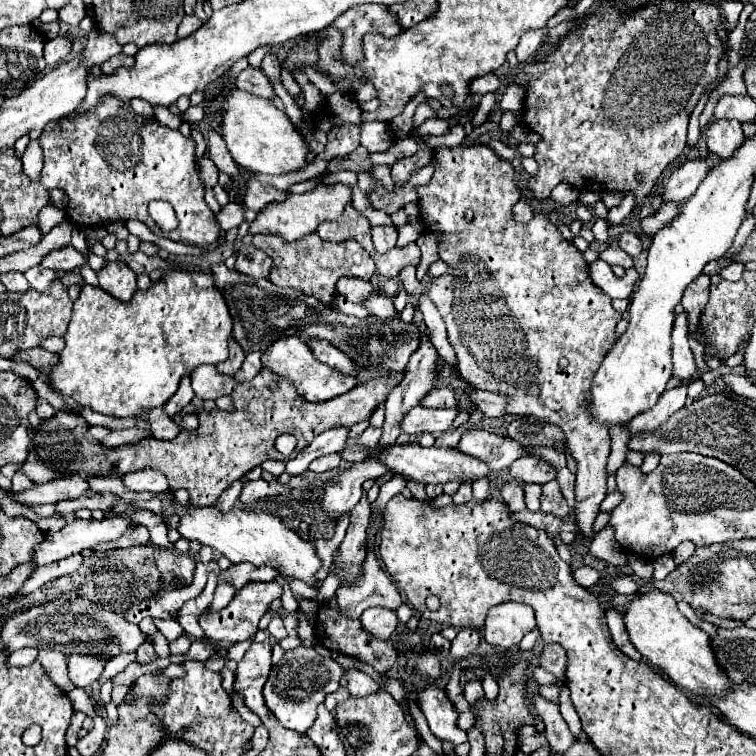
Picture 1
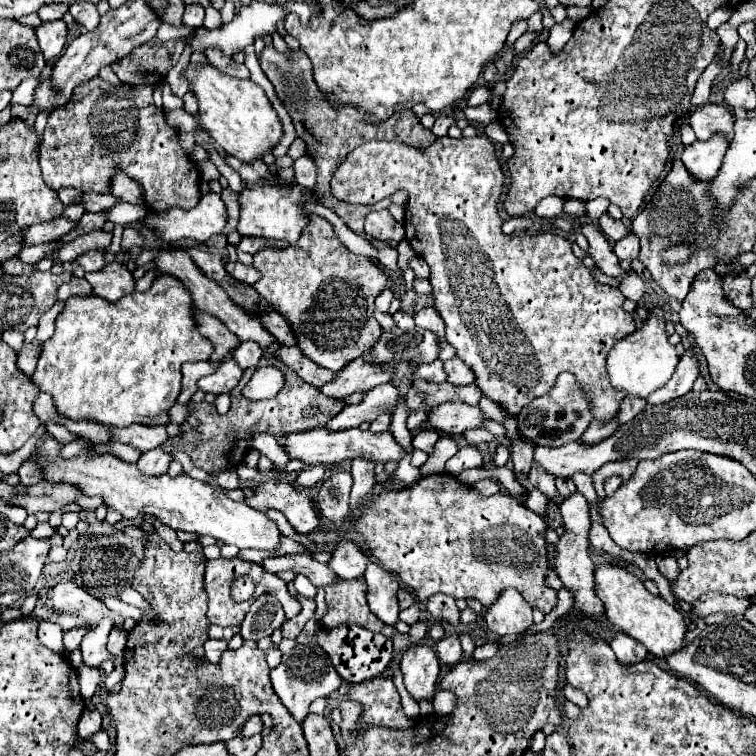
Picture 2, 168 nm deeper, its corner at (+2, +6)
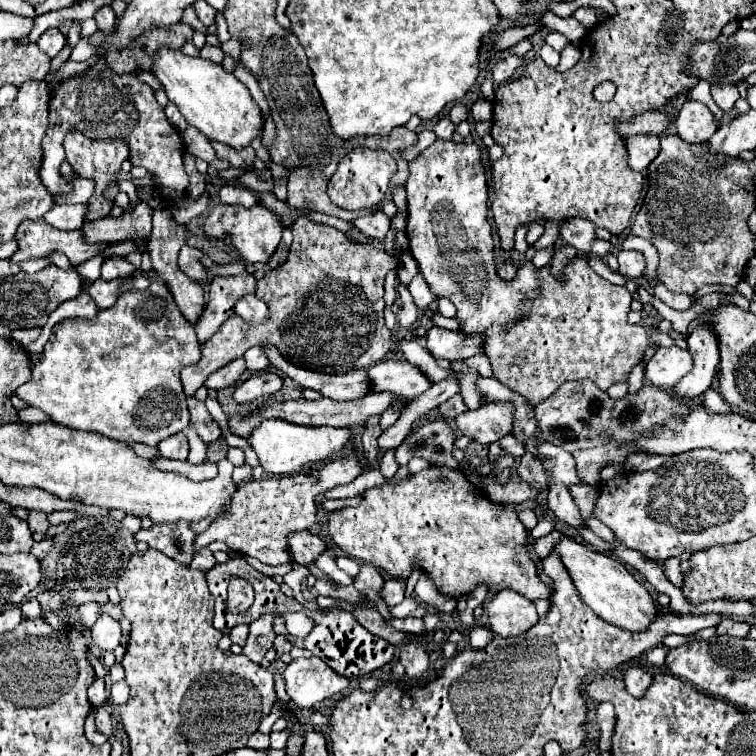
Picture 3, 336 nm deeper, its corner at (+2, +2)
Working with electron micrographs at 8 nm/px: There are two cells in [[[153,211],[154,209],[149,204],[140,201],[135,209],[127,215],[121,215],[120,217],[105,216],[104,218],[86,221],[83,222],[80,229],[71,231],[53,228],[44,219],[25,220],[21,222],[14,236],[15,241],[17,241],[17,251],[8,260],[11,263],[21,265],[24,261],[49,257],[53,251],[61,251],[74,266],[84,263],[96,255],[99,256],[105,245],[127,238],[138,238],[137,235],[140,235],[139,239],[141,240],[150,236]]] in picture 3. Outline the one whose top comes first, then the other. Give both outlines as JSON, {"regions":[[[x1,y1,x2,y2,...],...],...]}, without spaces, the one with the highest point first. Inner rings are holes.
{"regions":[[[140,201,135,209,120,217,105,216,104,218,83,222,80,231,90,244,116,243,127,238,139,239,150,236,152,231,152,215,154,209]],[[44,219,21,222,14,238,17,241,17,251,8,260,17,265,49,257,53,251,61,251,75,266,99,256,105,246,104,243,90,244,80,229,59,230,51,227]]]}

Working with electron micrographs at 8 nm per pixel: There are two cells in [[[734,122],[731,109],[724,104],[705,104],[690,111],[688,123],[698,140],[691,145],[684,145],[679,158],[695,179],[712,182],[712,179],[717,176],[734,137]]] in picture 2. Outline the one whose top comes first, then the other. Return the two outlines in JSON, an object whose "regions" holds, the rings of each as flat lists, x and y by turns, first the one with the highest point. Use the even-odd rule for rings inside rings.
{"regions":[[[705,104,689,113,688,123,699,141,707,140,715,133,723,133,729,140,734,137,735,118,724,104]],[[715,133,709,139,684,145,680,160,695,179,712,182,721,170,731,140,723,133]]]}

